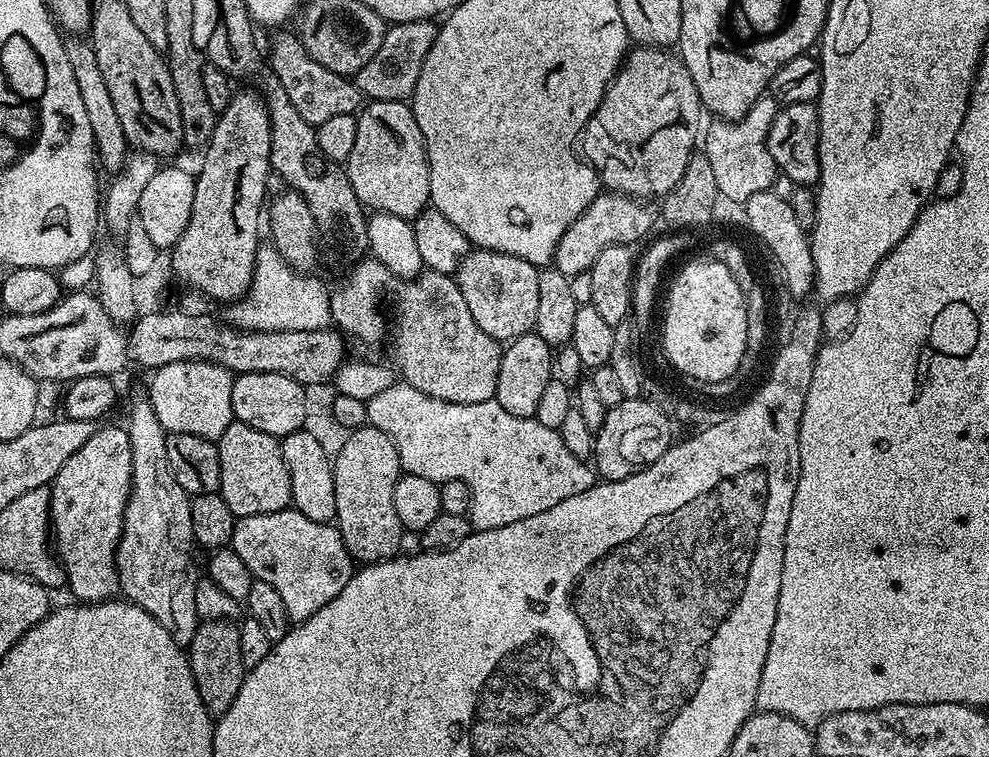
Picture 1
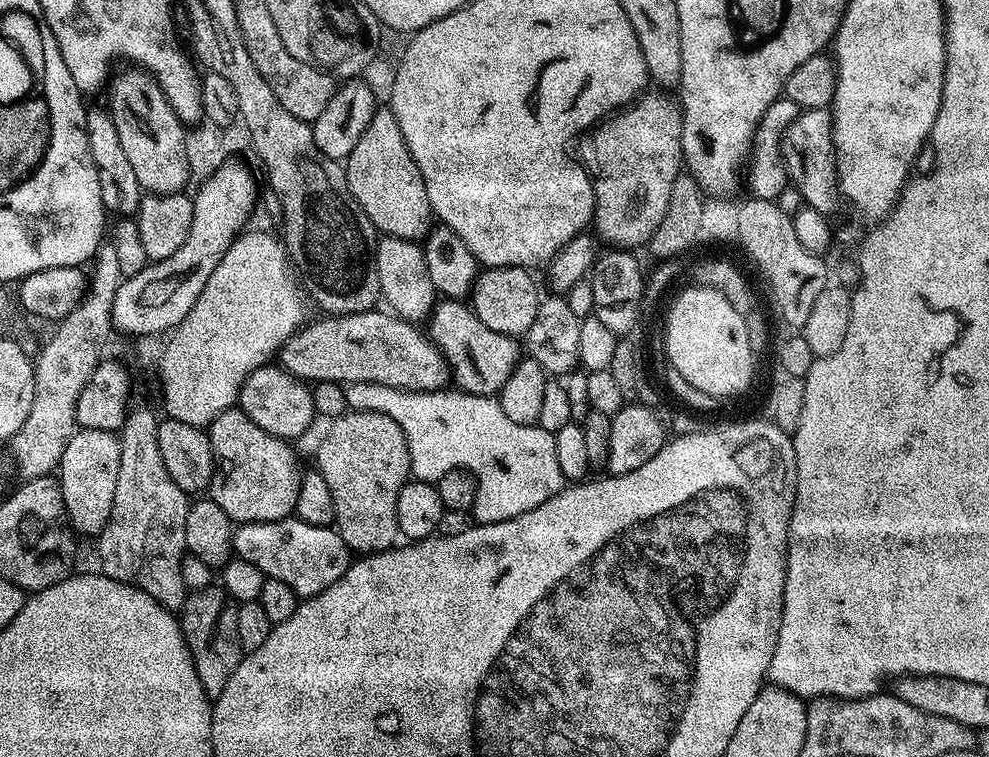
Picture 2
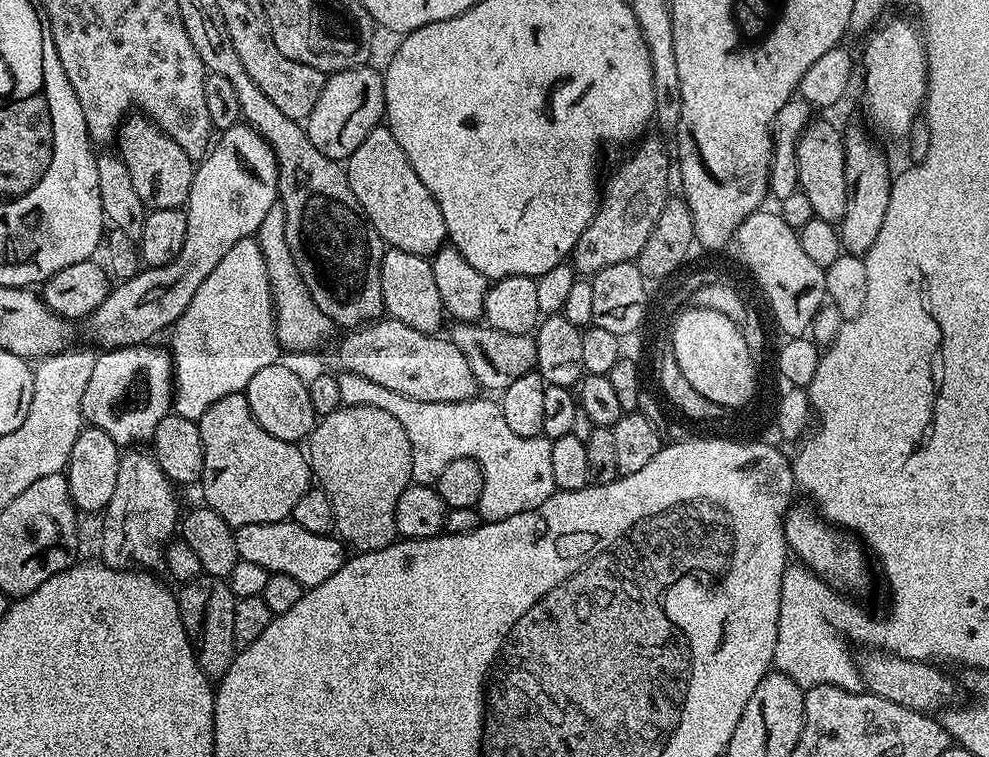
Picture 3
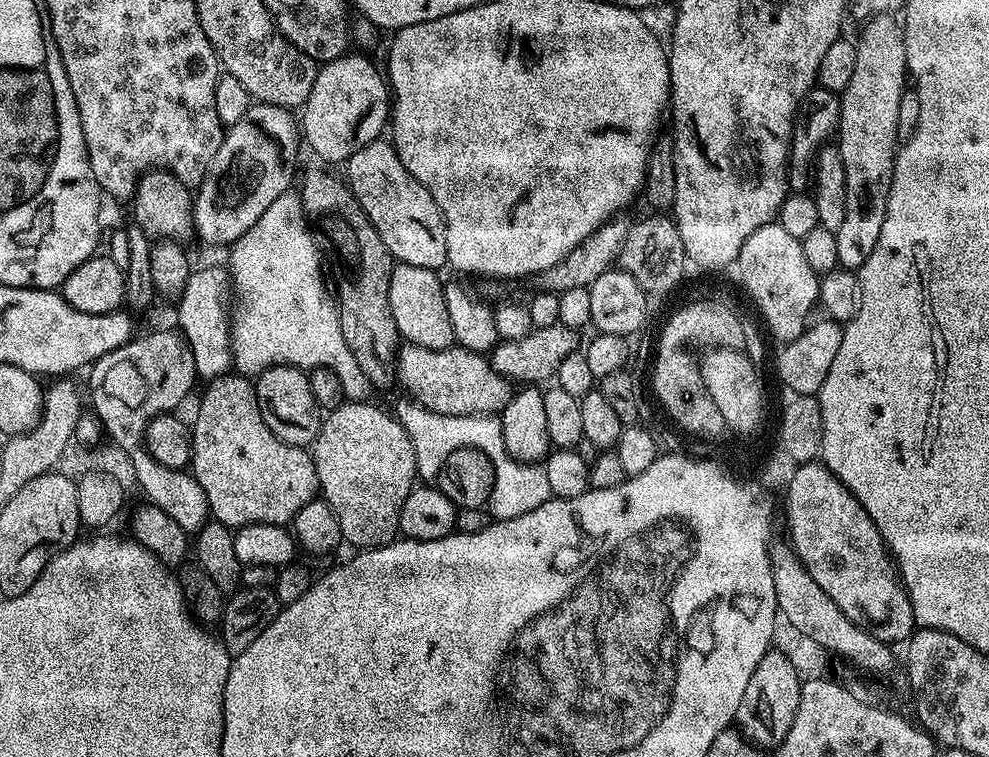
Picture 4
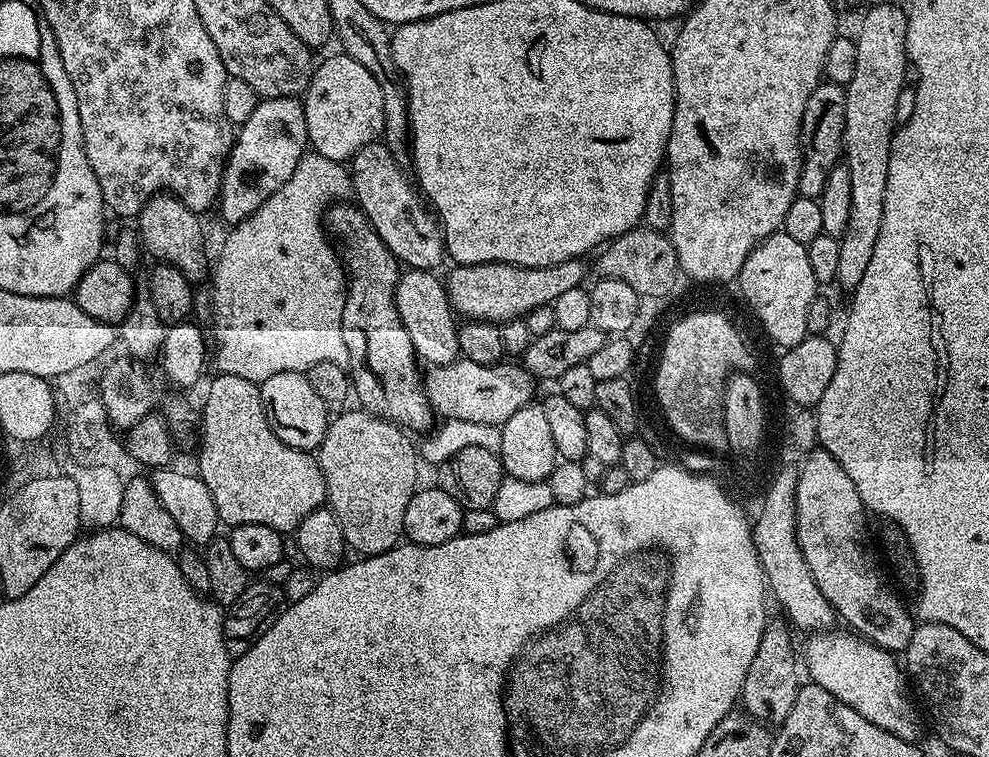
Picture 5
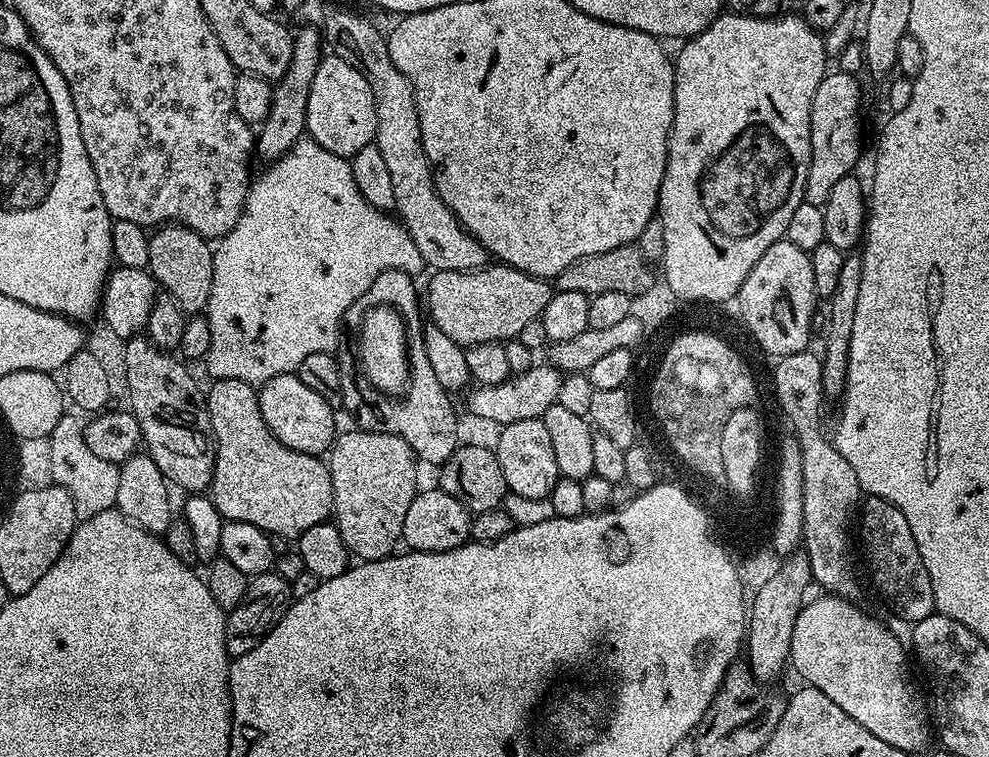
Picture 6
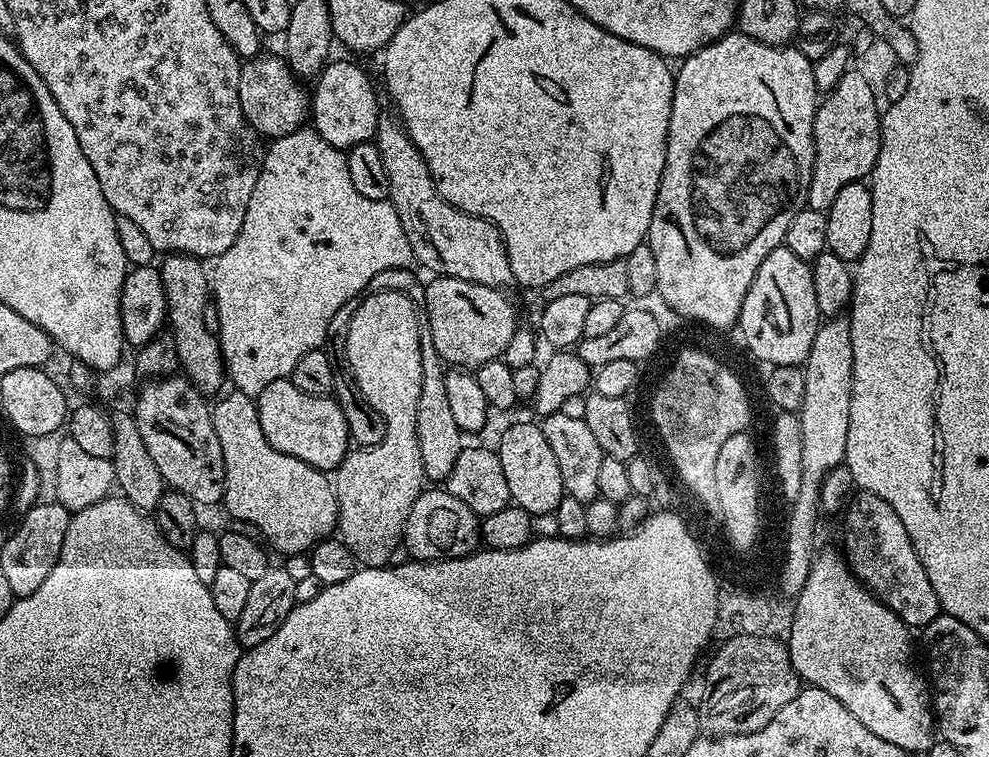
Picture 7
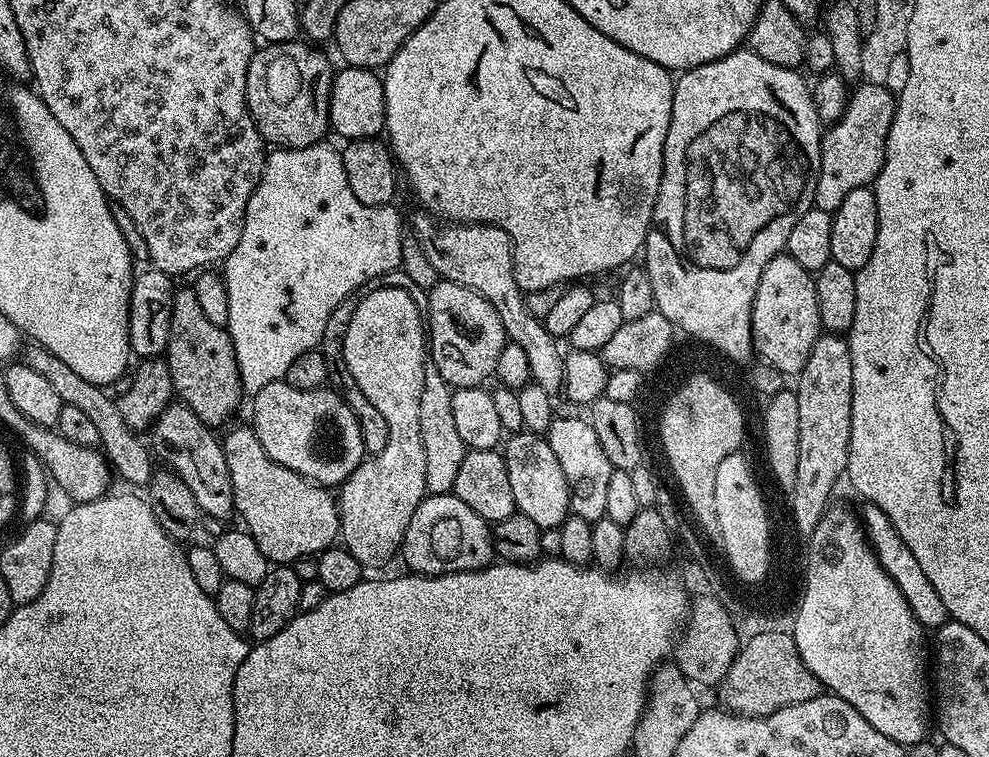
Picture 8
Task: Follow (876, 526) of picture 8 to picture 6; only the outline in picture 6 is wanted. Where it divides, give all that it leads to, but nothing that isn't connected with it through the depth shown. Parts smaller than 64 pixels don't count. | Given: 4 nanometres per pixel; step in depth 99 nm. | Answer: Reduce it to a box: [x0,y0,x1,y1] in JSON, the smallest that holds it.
[858,496,936,622]

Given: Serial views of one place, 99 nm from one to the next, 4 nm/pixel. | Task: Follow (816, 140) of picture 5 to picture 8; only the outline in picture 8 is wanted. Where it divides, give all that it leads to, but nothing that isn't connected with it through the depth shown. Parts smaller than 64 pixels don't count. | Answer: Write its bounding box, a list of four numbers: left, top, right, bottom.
[815,82,896,212]

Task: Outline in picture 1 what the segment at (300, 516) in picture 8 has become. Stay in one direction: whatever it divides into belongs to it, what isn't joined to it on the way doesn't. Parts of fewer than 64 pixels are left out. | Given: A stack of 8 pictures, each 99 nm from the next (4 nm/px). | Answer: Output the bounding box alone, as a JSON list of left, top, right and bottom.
[218,422,292,516]

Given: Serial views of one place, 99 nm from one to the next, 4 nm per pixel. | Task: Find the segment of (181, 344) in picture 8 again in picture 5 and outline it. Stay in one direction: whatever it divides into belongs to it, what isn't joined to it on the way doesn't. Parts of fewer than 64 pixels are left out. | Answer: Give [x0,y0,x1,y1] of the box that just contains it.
[138,195,210,281]

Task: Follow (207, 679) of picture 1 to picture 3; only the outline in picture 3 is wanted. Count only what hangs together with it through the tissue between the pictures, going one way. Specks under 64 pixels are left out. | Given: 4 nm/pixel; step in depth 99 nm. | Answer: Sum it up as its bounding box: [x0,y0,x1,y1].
[179,574,238,678]

